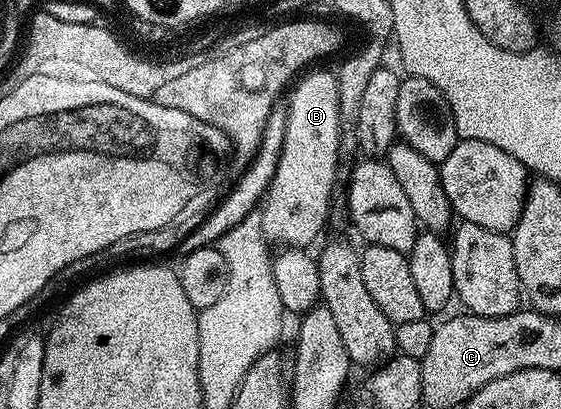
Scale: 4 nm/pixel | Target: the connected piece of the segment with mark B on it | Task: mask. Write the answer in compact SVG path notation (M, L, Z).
M332 72L308 73L292 86L293 94L292 89L288 94L289 118L282 153L259 209L263 235L273 247L309 247L329 217L329 199L337 173L337 147L343 124L341 104L337 78Z

